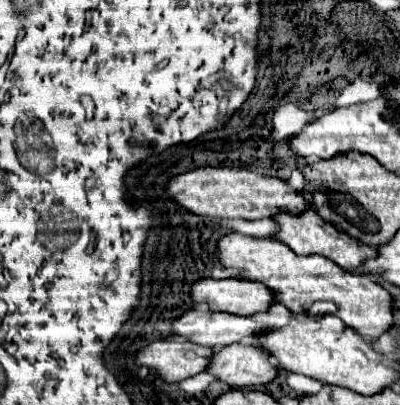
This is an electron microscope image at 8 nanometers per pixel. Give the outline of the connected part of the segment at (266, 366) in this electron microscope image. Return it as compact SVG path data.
M253 337L215 353L213 365L209 365L207 371L217 375L233 389L267 385L279 373L271 359L271 353Z

